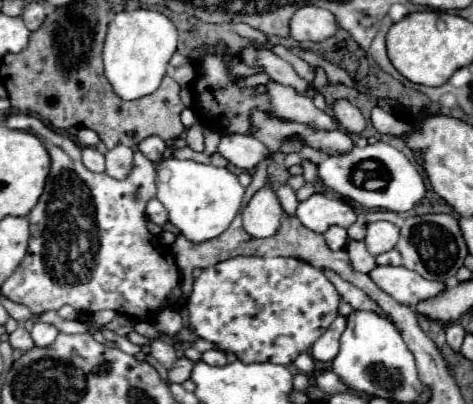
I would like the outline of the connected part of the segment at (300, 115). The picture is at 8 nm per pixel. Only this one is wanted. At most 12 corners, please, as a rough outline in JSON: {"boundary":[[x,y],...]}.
{"boundary":[[268,80],[270,114],[320,132],[338,128],[330,114],[292,86]]}

